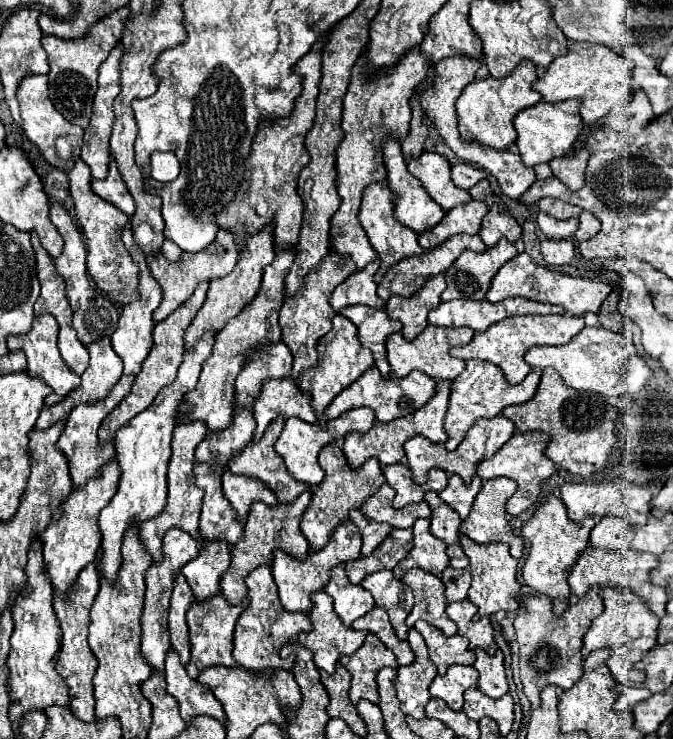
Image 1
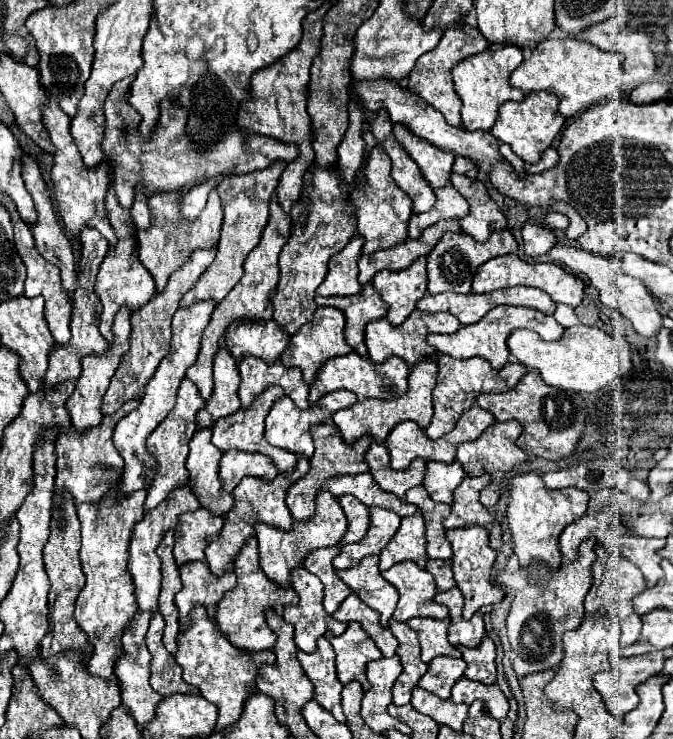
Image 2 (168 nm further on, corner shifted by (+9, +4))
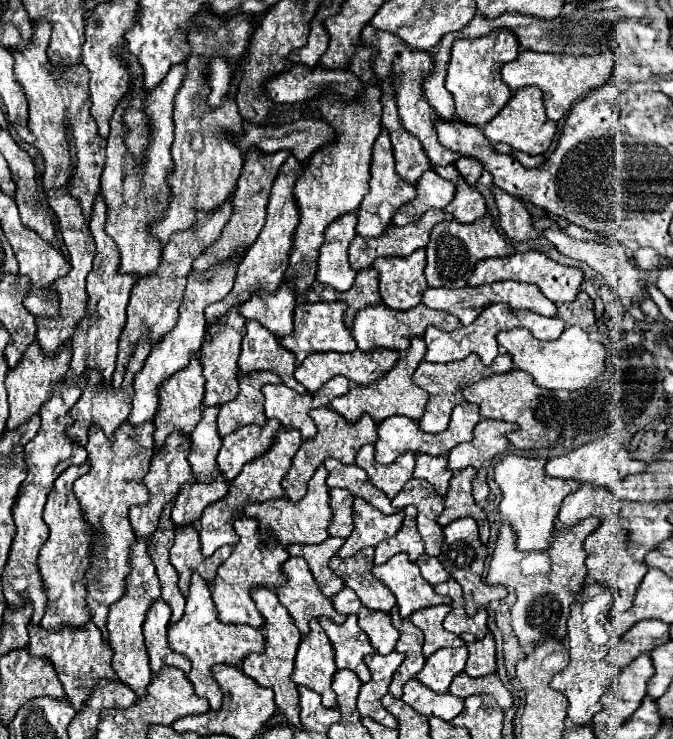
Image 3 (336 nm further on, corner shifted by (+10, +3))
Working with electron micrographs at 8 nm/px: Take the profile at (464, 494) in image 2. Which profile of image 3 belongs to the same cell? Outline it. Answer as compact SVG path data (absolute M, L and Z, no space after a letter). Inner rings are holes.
M465 468L465 470L453 474L451 486L449 486L449 492L445 498L445 510L437 518L437 524L445 528L453 520L471 516L479 526L481 542L487 544L489 542L489 522L487 522L485 512L475 504L473 494L471 494L471 482L475 480L475 476L477 476L475 468Z

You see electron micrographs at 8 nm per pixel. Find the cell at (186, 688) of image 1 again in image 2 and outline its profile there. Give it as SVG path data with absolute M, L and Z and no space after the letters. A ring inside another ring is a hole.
M160 611L154 613L150 619L150 629L146 633L146 645L152 653L152 677L150 685L154 691L158 691L162 697L168 697L172 693L198 693L196 687L188 685L182 679L182 667L174 661L174 655L170 655L162 643L164 633L164 619Z

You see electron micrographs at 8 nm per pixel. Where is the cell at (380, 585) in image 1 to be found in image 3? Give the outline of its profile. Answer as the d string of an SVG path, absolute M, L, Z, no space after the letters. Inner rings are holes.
M363 548L349 560L339 560L333 556L329 560L329 568L349 586L361 600L361 604L369 610L381 610L381 612L391 612L395 606L395 596L393 592L381 584L371 572L373 568L373 548Z

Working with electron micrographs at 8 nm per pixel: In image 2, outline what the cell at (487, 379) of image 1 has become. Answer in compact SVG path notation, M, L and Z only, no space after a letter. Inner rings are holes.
M438 355L436 365L438 365L438 377L436 377L436 387L434 387L434 417L432 417L430 425L424 429L424 433L430 439L440 439L444 433L448 433L460 419L462 411L470 409L476 403L476 397L480 393L508 391L526 373L526 367L522 363L510 363L504 369L496 371L482 357L470 357L466 361L464 359L458 361L458 359L450 359L448 355Z

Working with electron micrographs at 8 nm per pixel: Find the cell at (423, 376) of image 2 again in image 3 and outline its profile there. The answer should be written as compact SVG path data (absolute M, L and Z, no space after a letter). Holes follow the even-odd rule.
M413 338L413 344L409 346L409 350L405 352L405 356L401 356L399 364L393 368L393 372L389 372L389 376L381 378L373 388L357 388L357 386L351 386L345 396L341 398L333 398L331 400L331 408L341 414L347 422L357 422L361 418L361 414L369 414L375 424L383 422L385 418L389 416L413 416L415 422L421 420L421 416L425 414L425 406L429 402L429 392L425 392L423 388L419 388L415 382L413 382L413 372L415 368L421 364L421 360L425 358L425 342L423 338Z

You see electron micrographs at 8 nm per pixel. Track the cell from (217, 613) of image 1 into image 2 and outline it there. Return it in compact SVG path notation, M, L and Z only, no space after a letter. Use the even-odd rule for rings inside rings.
M204 561L184 563L180 567L182 589L176 593L176 607L180 611L180 625L188 627L188 613L194 605L204 605L208 615L214 619L216 605L236 585L236 575L228 569L224 575L216 577Z

